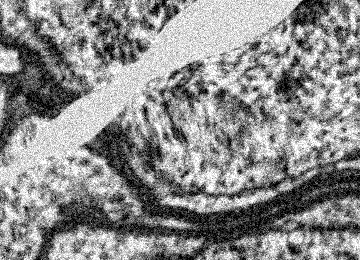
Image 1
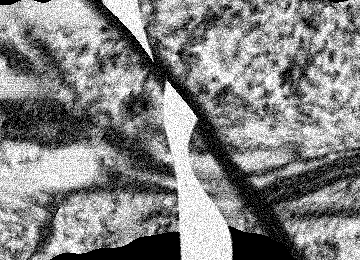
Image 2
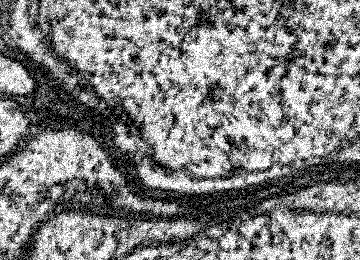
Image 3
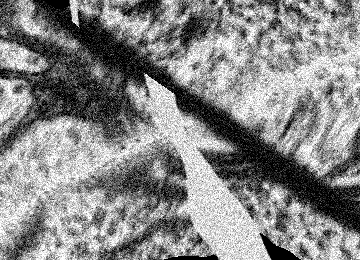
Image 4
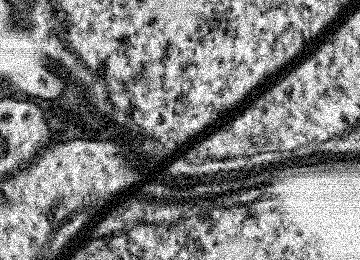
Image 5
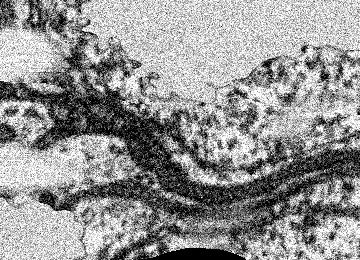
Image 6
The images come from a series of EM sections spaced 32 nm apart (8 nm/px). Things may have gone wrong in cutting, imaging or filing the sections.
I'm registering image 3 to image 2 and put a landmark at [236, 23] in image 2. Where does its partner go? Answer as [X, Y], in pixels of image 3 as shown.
[221, 22]

